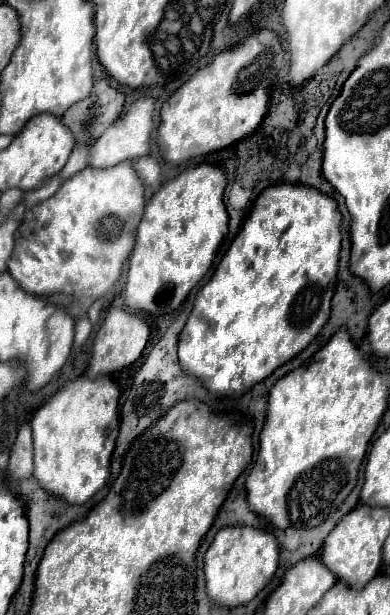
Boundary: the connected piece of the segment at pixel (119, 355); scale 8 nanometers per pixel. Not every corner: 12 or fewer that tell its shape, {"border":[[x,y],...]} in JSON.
{"border":[[111,308],[87,376],[113,374],[145,350],[149,326]]}

